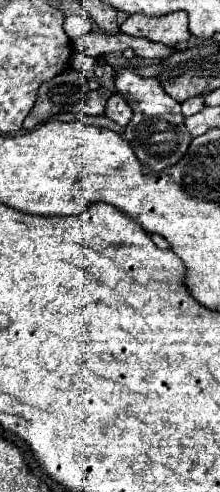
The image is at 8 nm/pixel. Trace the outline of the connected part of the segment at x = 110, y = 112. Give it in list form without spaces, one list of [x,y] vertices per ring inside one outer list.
[[[113,94],[107,102],[107,112],[105,112],[107,118],[111,118],[113,122],[117,122],[119,126],[127,126],[129,120],[131,120],[131,106],[127,104],[125,96],[121,94]]]

